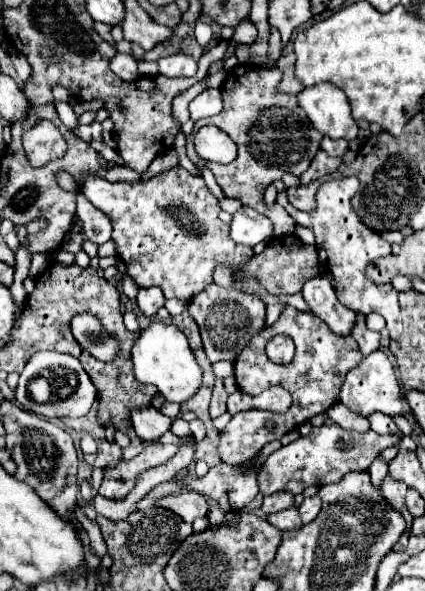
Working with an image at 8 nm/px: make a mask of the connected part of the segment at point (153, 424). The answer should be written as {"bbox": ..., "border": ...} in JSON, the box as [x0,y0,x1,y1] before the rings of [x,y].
{"bbox":[132,405,172,443],"border":[[[148,405],[148,407],[136,407],[136,411],[132,411],[132,425],[136,425],[136,435],[144,443],[150,443],[160,439],[166,431],[170,431],[172,419],[162,415],[152,405]]]}

